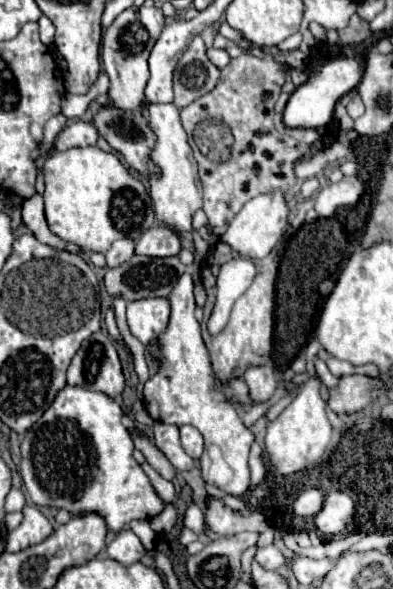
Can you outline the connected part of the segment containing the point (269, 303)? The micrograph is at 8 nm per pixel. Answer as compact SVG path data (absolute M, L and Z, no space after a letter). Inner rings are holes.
M273 250L267 258L255 260L257 266L257 276L253 280L253 286L249 286L247 294L243 294L229 316L227 326L223 328L221 334L209 334L207 332L207 318L203 318L201 328L203 328L203 340L205 346L211 354L211 364L213 372L221 382L233 378L233 376L243 376L245 366L257 364L257 360L263 360L265 356L271 354L271 338L273 338L273 310L275 310L275 278L277 278L277 266L279 266L281 254Z

